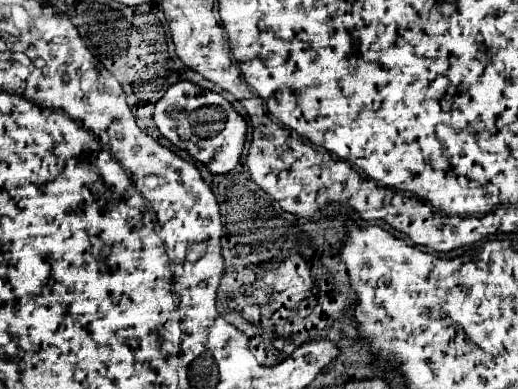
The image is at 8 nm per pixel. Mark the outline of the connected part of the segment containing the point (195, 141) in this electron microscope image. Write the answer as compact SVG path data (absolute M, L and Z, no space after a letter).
M178 81L156 103L154 123L172 145L204 163L212 175L230 173L238 165L246 141L246 121L220 93L200 89L190 81Z

